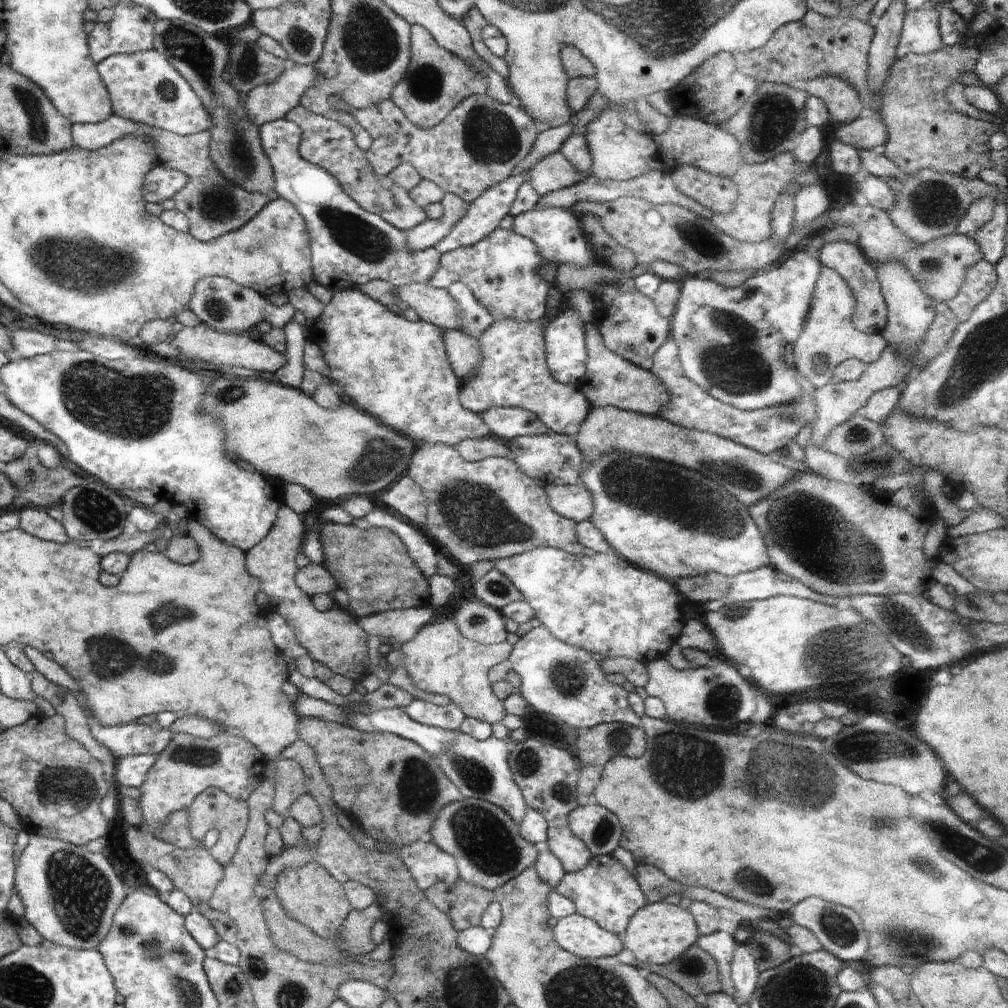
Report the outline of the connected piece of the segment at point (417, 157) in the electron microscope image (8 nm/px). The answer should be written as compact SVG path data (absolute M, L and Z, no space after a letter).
M486 94L469 96L442 123L431 129L418 128L390 99L375 107L358 109L353 116L373 137L365 155L378 177L388 176L390 171L402 164L412 164L422 178L434 182L445 193L455 194L467 203L516 173L532 146L536 145L537 136L546 129L542 123L532 121L529 113L514 101L502 103Z

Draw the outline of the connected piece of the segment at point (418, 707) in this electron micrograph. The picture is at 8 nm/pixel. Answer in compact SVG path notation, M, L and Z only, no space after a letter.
M414 699L405 711L415 721L448 731L458 731L466 718L464 710L457 704L437 705L430 701Z

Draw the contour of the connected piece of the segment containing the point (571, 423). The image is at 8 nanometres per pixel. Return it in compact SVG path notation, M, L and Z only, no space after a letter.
M540 321L493 322L478 340L483 350L481 368L468 383L461 385L462 404L470 412L481 415L492 407L518 407L533 412L551 431L576 436L590 416L592 405L583 391L562 384L549 371Z

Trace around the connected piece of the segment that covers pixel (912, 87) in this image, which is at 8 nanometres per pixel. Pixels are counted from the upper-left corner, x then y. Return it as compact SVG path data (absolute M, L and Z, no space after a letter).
M971 41L958 46L946 46L938 54L930 56L903 56L892 65L891 73L883 88L880 116L888 128L888 140L881 151L892 162L895 162L907 176L915 175L922 169L935 170L941 173L954 173L967 179L976 179L980 170L991 168L993 164L989 152L989 138L998 129L998 123L973 119L962 115L953 108L946 98L948 86L961 82L962 74L975 69L980 50Z

